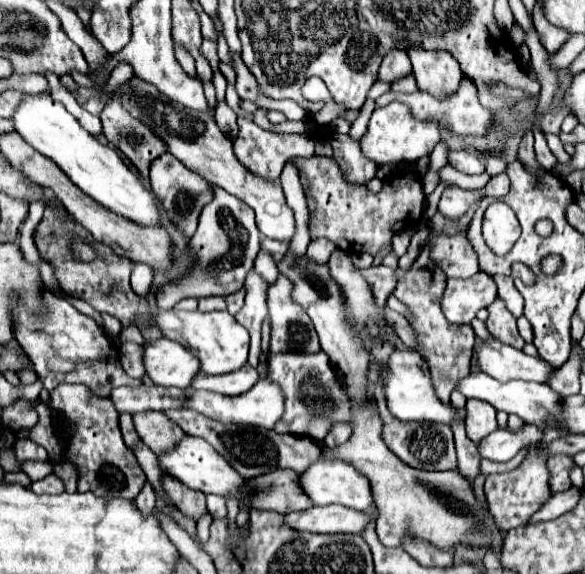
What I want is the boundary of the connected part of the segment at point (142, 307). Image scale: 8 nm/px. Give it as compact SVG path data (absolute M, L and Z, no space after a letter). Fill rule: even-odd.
M51 197L49 207L45 209L45 215L33 235L39 255L41 255L41 259L45 259L53 267L59 287L73 297L85 299L97 311L117 317L123 325L147 325L151 319L147 303L129 285L131 261L125 257L119 257L111 247L105 247L103 243L97 245L97 259L95 261L91 261L91 263L71 261L69 245L67 245L67 229L73 223L69 223L69 221L75 221L75 219L65 211L65 207L61 205L61 201L57 197Z

